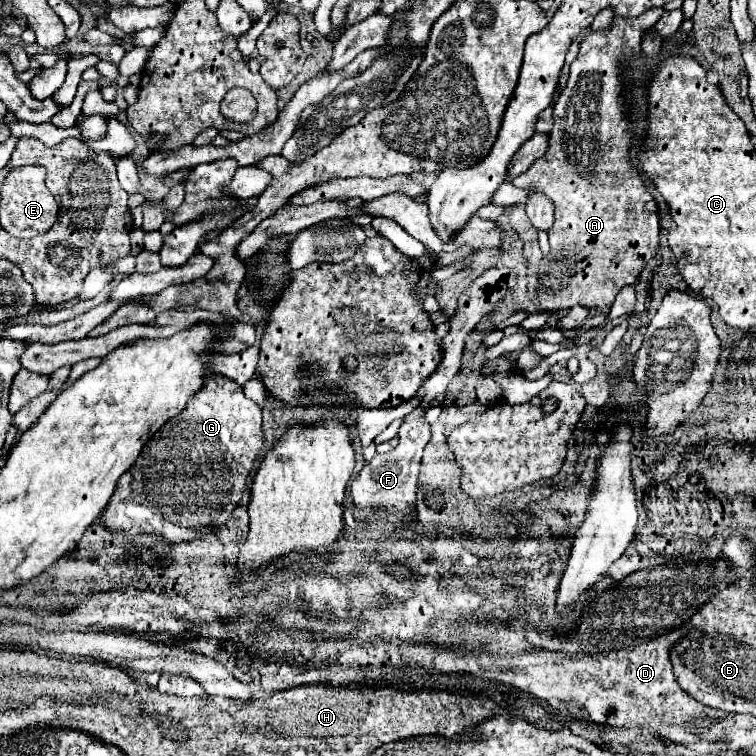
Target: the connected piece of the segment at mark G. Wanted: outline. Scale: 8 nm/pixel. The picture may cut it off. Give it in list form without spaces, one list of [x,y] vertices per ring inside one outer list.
[[[211,372],[185,410],[155,432],[133,468],[119,478],[101,514],[101,524],[113,534],[123,532],[127,540],[137,534],[153,534],[171,546],[223,526],[239,506],[247,476],[263,454],[261,422],[261,408],[245,398],[243,388],[227,376]]]

